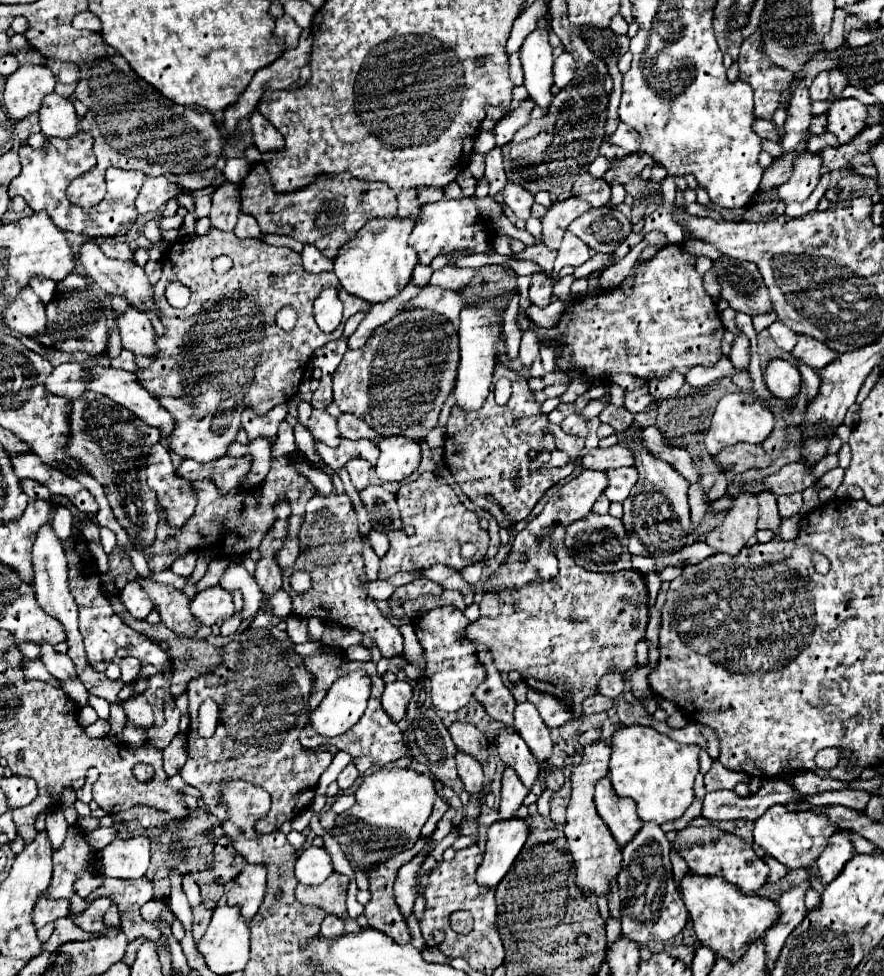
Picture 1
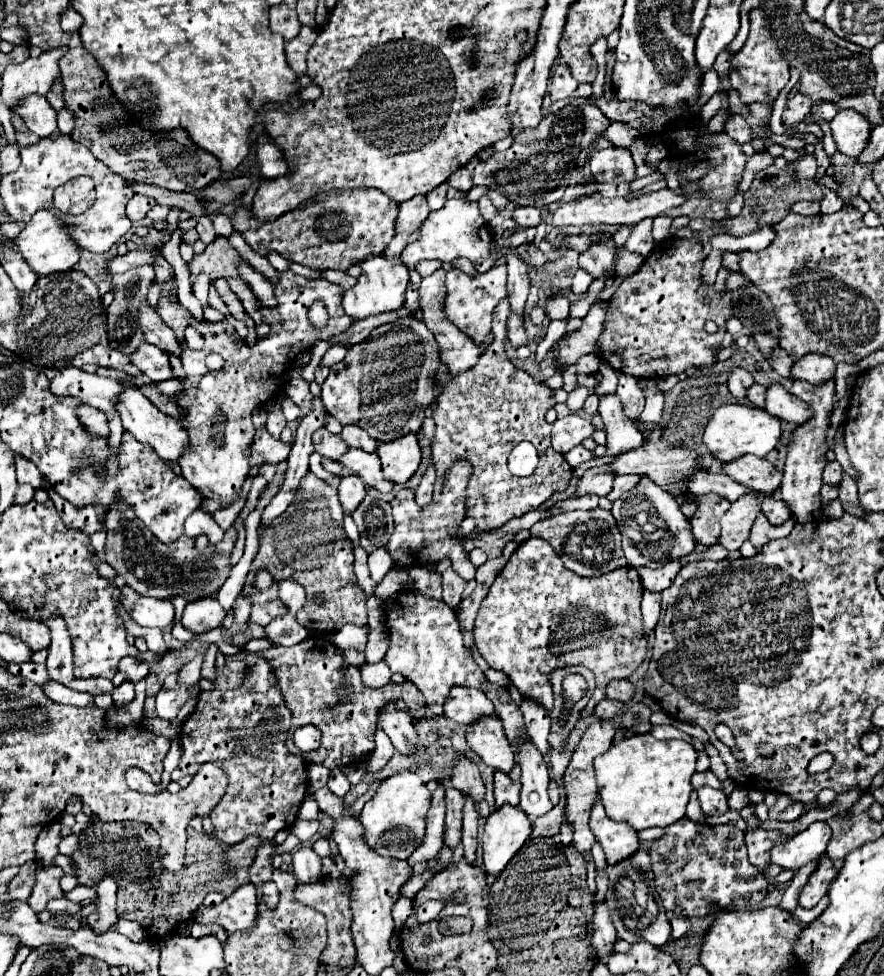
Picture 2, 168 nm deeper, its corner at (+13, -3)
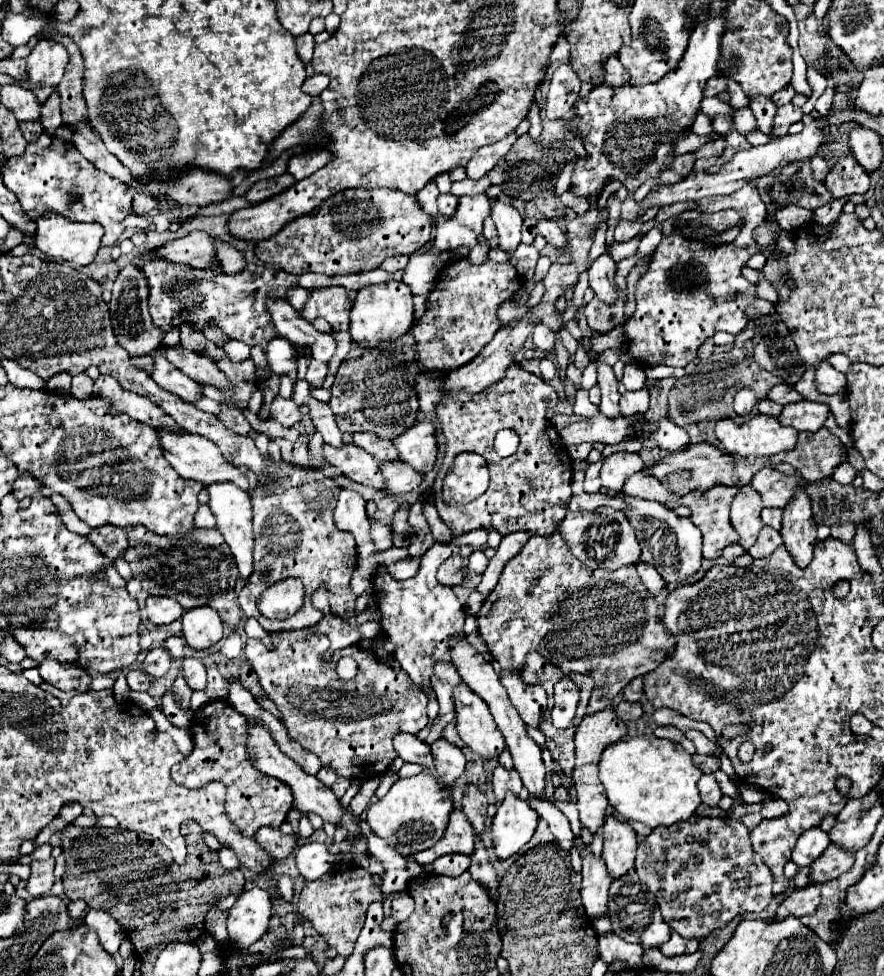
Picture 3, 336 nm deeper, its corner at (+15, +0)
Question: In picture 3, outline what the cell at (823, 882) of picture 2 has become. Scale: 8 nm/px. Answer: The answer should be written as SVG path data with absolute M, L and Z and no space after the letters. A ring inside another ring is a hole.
M811 883L803 889L795 889L779 905L775 919L785 919L789 915L795 915L795 917L809 915L817 909L819 901L821 901L821 885L819 883Z

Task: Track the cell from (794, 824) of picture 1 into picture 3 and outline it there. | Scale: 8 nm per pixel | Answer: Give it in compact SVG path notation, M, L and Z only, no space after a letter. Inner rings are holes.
M811 827L799 835L791 861L795 865L809 865L813 859L817 859L817 855L821 855L821 851L825 851L829 843L829 835L821 827Z

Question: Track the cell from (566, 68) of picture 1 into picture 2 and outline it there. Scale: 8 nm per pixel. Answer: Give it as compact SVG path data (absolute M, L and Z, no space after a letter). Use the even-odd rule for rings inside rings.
M567 64L555 66L553 74L551 74L551 80L549 80L549 98L551 98L551 102L569 98L577 90L577 86L579 86L579 82L571 76Z

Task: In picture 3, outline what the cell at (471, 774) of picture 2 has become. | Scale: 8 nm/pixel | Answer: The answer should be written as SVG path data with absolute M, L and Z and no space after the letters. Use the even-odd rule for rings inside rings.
M469 783L469 785L465 787L465 791L463 791L463 813L465 813L467 819L471 821L473 829L475 829L477 833L481 833L481 831L483 831L485 817L487 817L487 797L485 797L485 793L483 793L477 785L473 785L473 783Z

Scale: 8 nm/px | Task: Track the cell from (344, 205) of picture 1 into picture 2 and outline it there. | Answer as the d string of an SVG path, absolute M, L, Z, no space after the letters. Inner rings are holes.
M337 190L331 192L329 196L317 196L311 202L305 204L305 208L297 208L293 212L283 214L281 218L277 218L275 222L259 222L253 218L249 208L237 208L237 212L233 214L233 226L241 232L241 236L245 238L245 242L259 254L259 256L267 256L269 250L281 254L285 260L289 262L297 262L303 266L309 266L313 270L347 270L349 266L361 262L363 258L371 256L371 254L383 254L385 248L389 246L391 238L395 236L395 218L399 212L399 202L387 198L387 194L383 194L381 190Z

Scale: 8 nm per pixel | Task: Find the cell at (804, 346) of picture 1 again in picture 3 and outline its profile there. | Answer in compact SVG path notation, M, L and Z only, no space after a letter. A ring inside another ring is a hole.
M827 359L817 363L815 385L817 385L819 393L827 393L827 395L835 395L835 393L845 393L847 391L845 375L839 373L837 369L833 369Z

